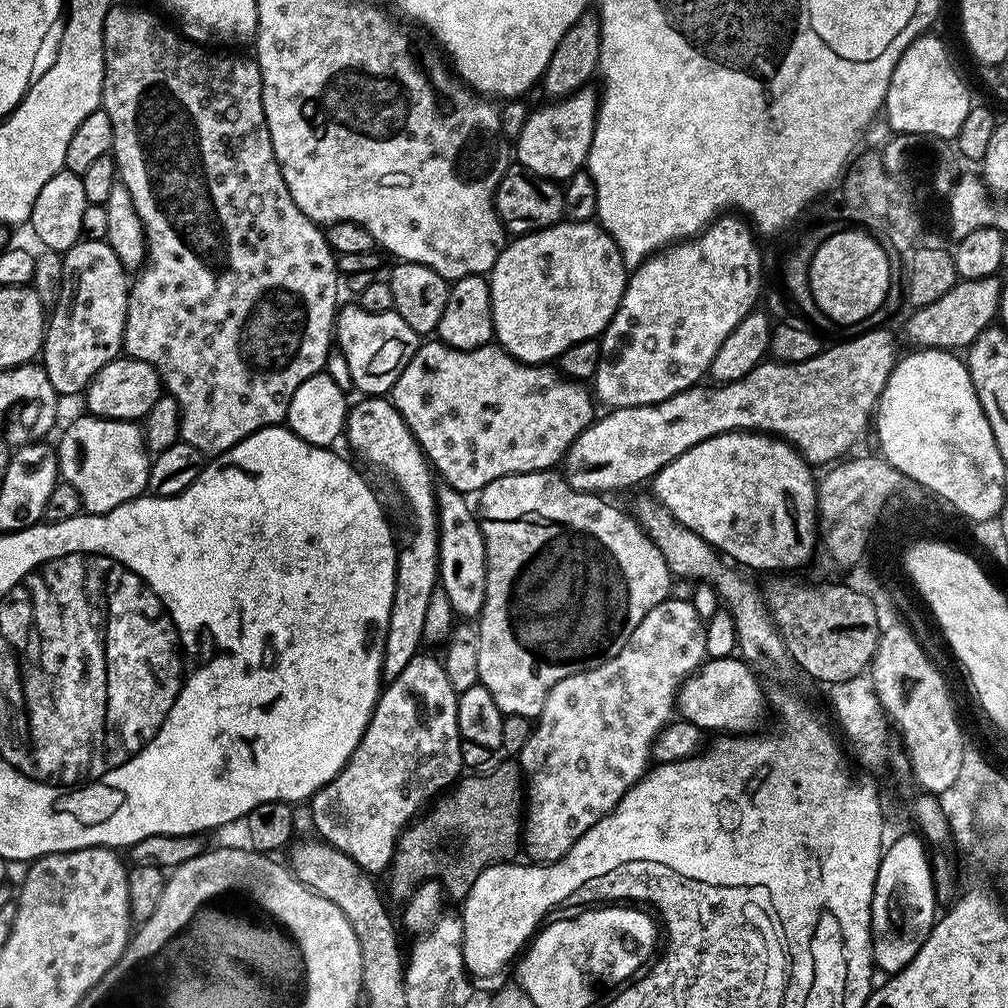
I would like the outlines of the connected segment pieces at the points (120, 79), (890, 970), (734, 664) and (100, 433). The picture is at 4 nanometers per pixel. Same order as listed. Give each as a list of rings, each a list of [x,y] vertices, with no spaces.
[[[113,3],[109,7],[106,14],[106,22],[104,23],[104,85],[102,86],[100,99],[104,112],[110,114],[110,126],[114,126],[114,142],[112,143],[110,155],[116,161],[119,183],[124,184],[126,190],[130,190],[130,198],[134,198],[134,210],[138,210],[138,218],[142,218],[142,226],[144,227],[146,242],[148,243],[148,257],[144,259],[143,268],[140,269],[138,275],[130,284],[123,351],[131,359],[150,362],[150,366],[154,366],[158,370],[167,395],[173,396],[180,407],[180,439],[185,440],[187,444],[198,449],[205,458],[211,458],[222,455],[223,452],[230,450],[235,444],[242,442],[246,437],[258,430],[283,425],[288,418],[290,398],[294,398],[294,390],[298,390],[298,386],[302,386],[302,382],[306,382],[306,378],[325,371],[329,355],[334,348],[334,329],[336,326],[336,313],[338,311],[336,299],[340,296],[340,288],[342,292],[342,276],[338,271],[337,253],[332,251],[332,245],[328,243],[325,229],[306,214],[302,214],[302,210],[298,210],[294,198],[290,198],[290,190],[282,178],[282,170],[278,166],[276,155],[274,154],[274,146],[270,142],[270,130],[268,129],[266,114],[264,113],[264,103],[262,102],[262,86],[264,83],[262,82],[260,67],[257,66],[255,59],[248,57],[247,60],[244,56],[219,56],[216,52],[207,52],[209,50],[207,47],[185,38],[175,27],[172,28],[167,28],[154,13],[147,12],[144,8],[127,8],[124,4]]]
[[[919,835],[900,836],[889,843],[880,857],[878,878],[874,882],[872,895],[872,962],[884,974],[895,974],[903,968],[922,950],[922,942],[932,933],[932,925],[938,919],[938,907],[934,896],[934,882],[932,881],[930,852],[925,841]]]
[[[720,656],[717,660],[705,659],[696,671],[692,672],[676,693],[676,708],[679,715],[694,726],[703,728],[708,734],[752,734],[764,720],[764,692],[757,673],[743,659],[732,656]]]
[[[83,414],[60,436],[60,446],[55,449],[59,475],[63,483],[74,486],[80,495],[80,507],[88,514],[106,514],[114,506],[122,506],[148,491],[148,465],[150,453],[144,444],[143,427],[135,420],[102,420],[99,416]]]

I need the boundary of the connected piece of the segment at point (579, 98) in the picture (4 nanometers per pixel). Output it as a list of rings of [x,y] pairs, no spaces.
[[[592,86],[580,88],[563,99],[553,99],[545,108],[529,111],[522,134],[515,137],[514,156],[523,168],[547,180],[567,182],[587,165],[590,142],[594,138],[598,92]]]

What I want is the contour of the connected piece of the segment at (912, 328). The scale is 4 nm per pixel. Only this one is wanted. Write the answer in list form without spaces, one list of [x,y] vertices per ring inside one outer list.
[[[999,275],[973,280],[957,279],[956,285],[942,298],[930,302],[930,306],[915,309],[912,317],[904,324],[904,332],[917,349],[967,350],[975,339],[994,324],[1000,311]]]

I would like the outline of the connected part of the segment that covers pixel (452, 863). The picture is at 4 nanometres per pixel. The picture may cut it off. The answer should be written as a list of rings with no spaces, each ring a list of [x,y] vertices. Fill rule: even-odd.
[[[505,761],[496,768],[489,767],[479,774],[468,774],[468,777],[465,775],[457,779],[427,811],[401,832],[387,877],[390,892],[399,902],[405,901],[418,888],[416,880],[421,884],[436,881],[451,899],[466,897],[479,874],[490,866],[511,861],[515,857],[512,855],[521,851],[522,821],[526,811],[526,781],[517,761]]]

